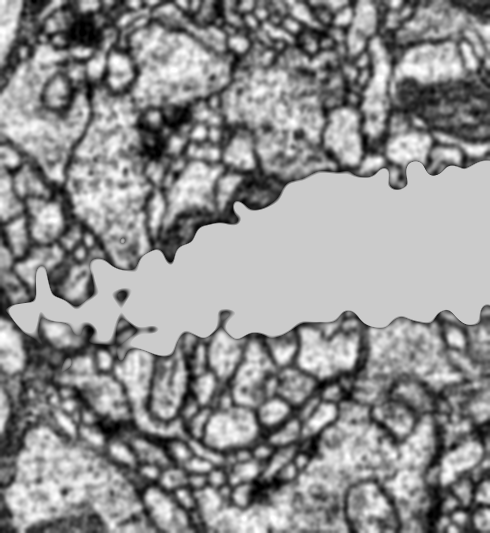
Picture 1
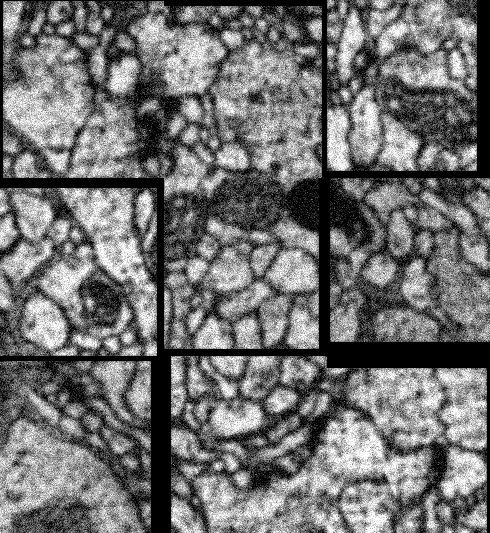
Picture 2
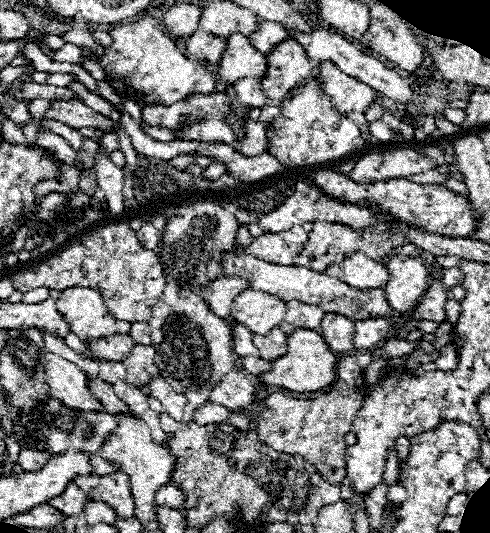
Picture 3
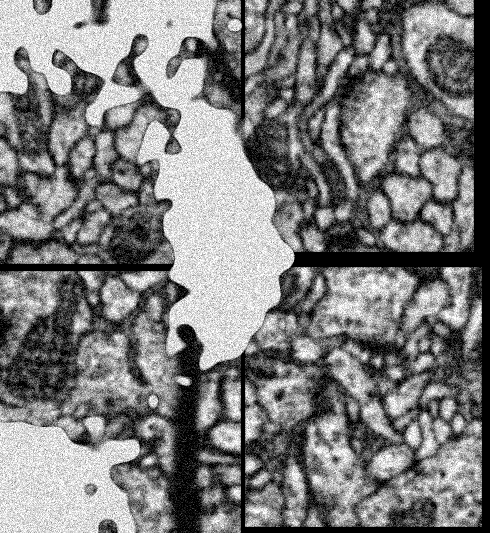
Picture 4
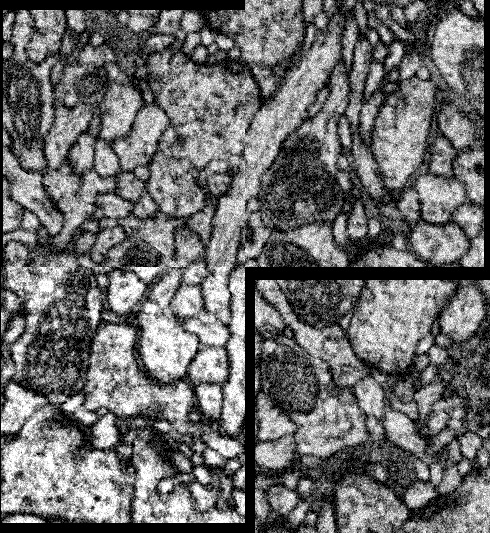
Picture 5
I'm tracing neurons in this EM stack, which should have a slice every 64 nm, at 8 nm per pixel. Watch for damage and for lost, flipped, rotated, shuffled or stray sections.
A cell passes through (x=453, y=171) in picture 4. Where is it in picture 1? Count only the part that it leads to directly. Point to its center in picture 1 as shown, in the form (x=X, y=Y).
(x=0, y=200)

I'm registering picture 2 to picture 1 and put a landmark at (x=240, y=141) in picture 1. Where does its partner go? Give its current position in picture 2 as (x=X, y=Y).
(x=232, y=135)

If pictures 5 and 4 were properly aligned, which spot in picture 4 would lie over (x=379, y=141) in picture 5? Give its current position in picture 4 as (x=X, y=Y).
(x=344, y=137)

